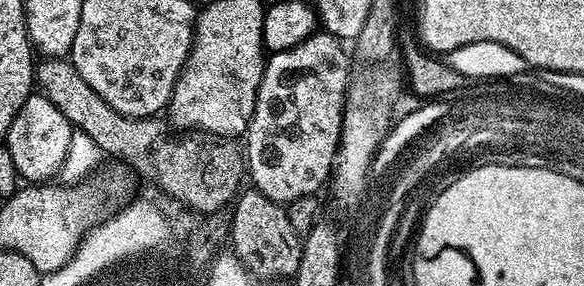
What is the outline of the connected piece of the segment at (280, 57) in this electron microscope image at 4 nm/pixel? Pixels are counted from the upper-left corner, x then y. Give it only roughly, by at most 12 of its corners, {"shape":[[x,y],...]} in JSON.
{"shape":[[317,31],[272,53],[246,134],[287,205],[329,180],[350,66]]}

